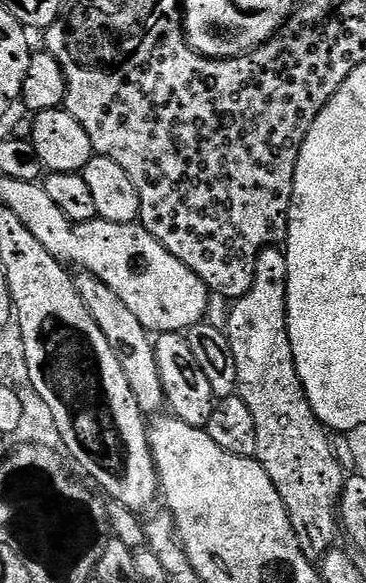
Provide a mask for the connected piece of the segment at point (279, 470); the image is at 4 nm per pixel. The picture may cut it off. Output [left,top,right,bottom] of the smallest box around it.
[227,248,347,560]

